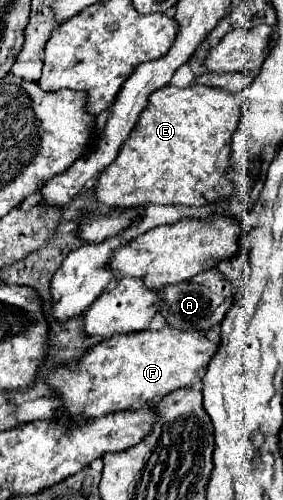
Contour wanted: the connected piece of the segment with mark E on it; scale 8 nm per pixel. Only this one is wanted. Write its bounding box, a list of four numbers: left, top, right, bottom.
[93,85,241,207]

